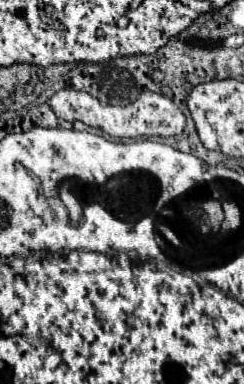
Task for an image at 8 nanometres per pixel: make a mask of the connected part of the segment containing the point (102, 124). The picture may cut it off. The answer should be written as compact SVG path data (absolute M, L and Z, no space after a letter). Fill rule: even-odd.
M68 87L58 91L50 100L48 100L50 108L54 110L54 114L62 120L80 120L92 128L100 128L106 134L110 134L112 138L140 138L140 136L176 136L182 134L184 126L186 126L186 116L182 114L180 106L164 96L164 94L156 94L156 92L140 92L140 96L128 104L128 106L102 105L97 98L92 97L86 92L76 91Z

